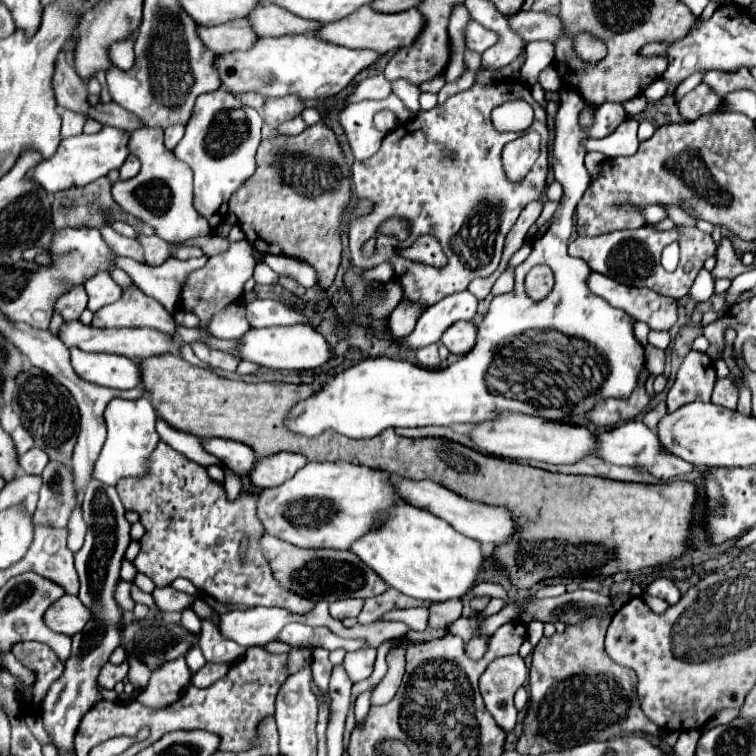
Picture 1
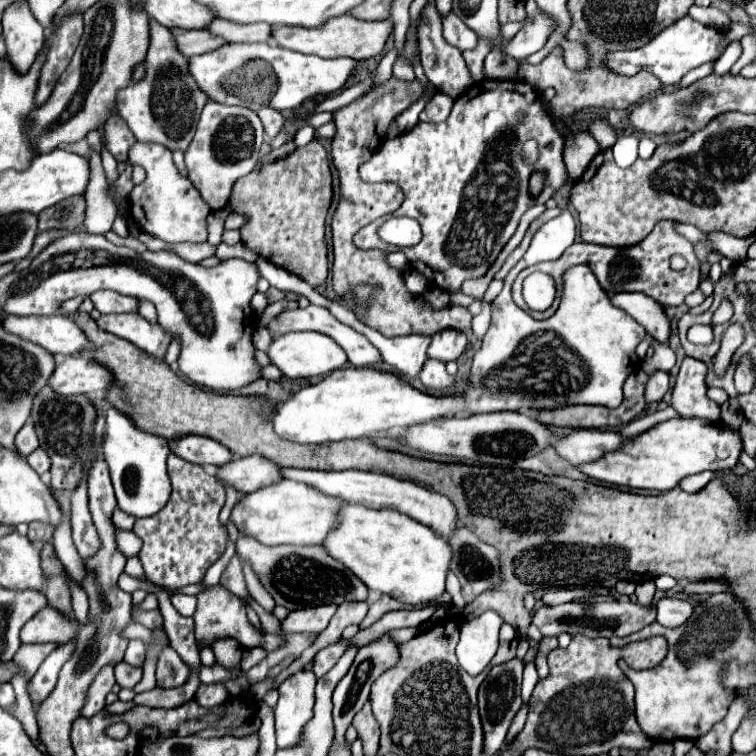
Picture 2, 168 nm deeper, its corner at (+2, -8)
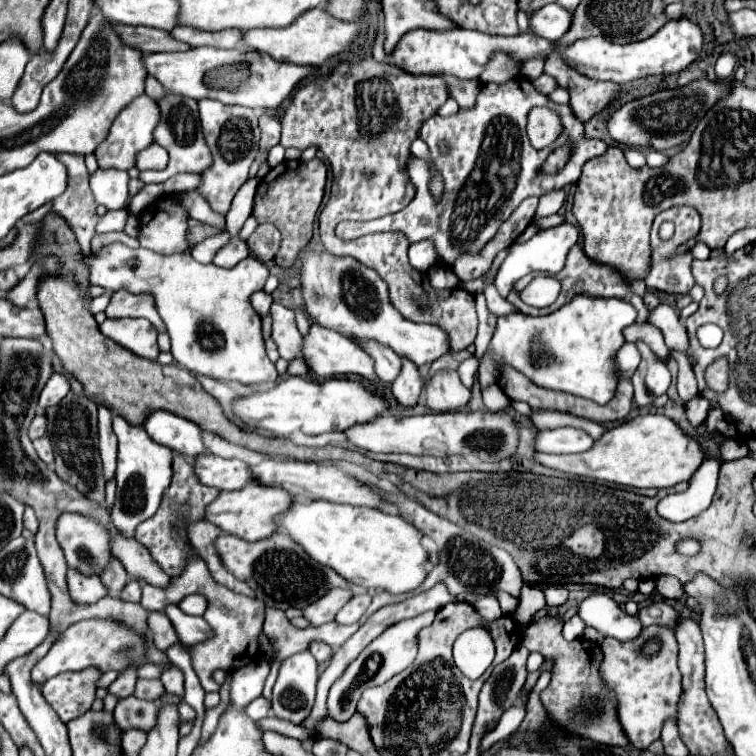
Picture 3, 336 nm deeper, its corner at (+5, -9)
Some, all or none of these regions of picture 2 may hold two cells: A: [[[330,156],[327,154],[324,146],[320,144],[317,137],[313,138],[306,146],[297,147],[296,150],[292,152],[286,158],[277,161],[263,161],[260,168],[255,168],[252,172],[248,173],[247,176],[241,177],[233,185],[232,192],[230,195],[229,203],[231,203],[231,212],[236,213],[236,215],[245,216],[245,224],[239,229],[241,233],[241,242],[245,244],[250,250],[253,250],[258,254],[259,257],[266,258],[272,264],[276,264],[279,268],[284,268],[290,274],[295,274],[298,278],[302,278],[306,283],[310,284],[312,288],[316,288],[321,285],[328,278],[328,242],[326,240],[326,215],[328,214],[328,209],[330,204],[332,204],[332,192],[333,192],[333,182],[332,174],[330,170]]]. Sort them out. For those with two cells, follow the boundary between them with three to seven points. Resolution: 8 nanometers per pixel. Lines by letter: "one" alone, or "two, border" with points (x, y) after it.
A: one

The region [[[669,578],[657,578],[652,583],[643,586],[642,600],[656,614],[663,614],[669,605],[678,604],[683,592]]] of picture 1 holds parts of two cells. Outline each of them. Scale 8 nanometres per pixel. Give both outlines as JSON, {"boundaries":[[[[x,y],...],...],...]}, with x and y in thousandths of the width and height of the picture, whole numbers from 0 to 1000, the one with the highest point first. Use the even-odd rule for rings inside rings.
{"boundaries":[[[[869,765],[862,771],[851,775],[851,784],[861,786],[865,790],[874,791],[884,798],[884,800],[897,799],[903,783],[893,775],[893,770],[885,765]]],[[[849,784],[849,794],[854,795],[854,800],[858,802],[860,807],[868,812],[877,812],[885,800],[880,794],[874,791],[865,790],[857,784]]]]}

